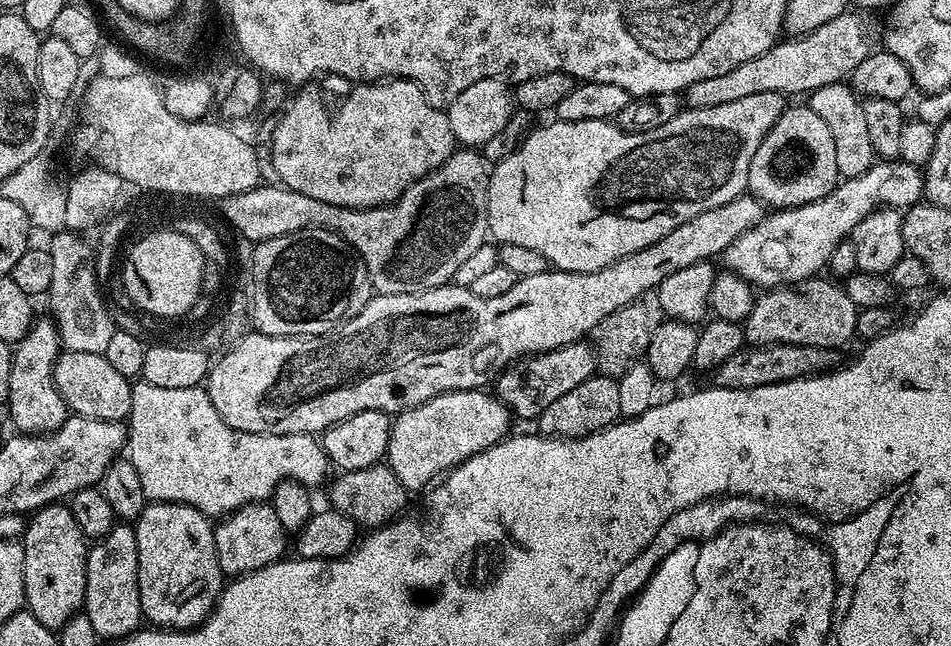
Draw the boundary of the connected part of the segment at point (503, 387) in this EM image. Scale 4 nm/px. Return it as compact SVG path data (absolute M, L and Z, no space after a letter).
M577 342L567 344L561 348L555 348L549 352L538 352L535 356L526 356L516 361L515 364L509 364L499 376L495 377L494 395L496 399L501 400L509 413L513 417L521 416L524 420L535 421L550 406L550 402L555 402L557 398L562 398L562 394L567 394L569 390L574 390L574 386L582 386L592 376L597 375L596 354L593 345L588 342Z

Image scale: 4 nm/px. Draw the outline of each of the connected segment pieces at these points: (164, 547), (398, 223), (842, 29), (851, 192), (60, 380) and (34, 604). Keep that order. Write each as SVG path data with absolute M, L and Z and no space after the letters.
M157 500L145 503L134 527L138 538L138 594L143 619L161 630L187 630L204 623L226 583L218 566L213 521L189 504Z
M456 150L453 151L450 158L446 158L446 162L442 162L442 166L438 166L430 174L426 174L418 182L410 185L403 194L397 198L392 204L383 204L377 208L343 208L342 206L334 206L330 202L318 202L318 198L310 198L307 194L298 194L294 190L277 186L275 183L265 183L263 186L257 186L242 194L234 194L226 196L219 201L218 208L224 211L224 216L251 242L259 242L269 240L270 238L282 238L282 234L294 234L298 230L306 230L307 228L329 228L330 231L336 232L342 237L348 247L364 261L364 265L368 267L368 276L372 280L373 289L381 296L389 296L390 294L414 294L415 292L425 292L431 288L441 288L443 284L449 283L455 277L458 266L462 266L462 262L466 262L466 258L470 258L470 254L474 254L474 250L478 250L478 246L482 246L490 236L488 231L488 177L490 175L489 161L485 160L483 155L476 150Z
M845 10L838 14L838 18L830 18L826 26L818 26L818 30L810 30L804 36L781 39L770 50L758 54L758 58L750 58L742 62L742 66L734 66L734 70L726 70L726 74L702 78L702 82L694 82L684 89L683 103L688 108L722 106L726 102L735 102L737 98L767 92L778 92L785 98L791 98L799 92L810 94L822 86L843 84L870 54L868 28L859 15L863 16L859 11Z
M902 159L880 160L873 163L870 170L861 176L849 176L841 179L836 189L821 200L803 204L797 208L782 208L765 215L746 234L734 238L730 246L722 253L723 267L730 272L736 272L744 280L761 289L777 287L781 284L797 284L800 280L808 280L817 275L828 263L837 246L845 243L852 232L875 208L887 206L907 210L914 204L921 203L924 194L924 172L915 164L908 164Z
M61 351L56 359L52 377L69 413L106 422L127 421L132 401L132 384L129 377L118 374L118 370L114 370L110 362L106 362L104 353Z
M53 502L31 513L22 533L22 543L26 570L24 602L27 611L32 612L34 618L42 622L42 626L59 630L84 607L89 541L82 534L78 522L74 522L71 507Z

